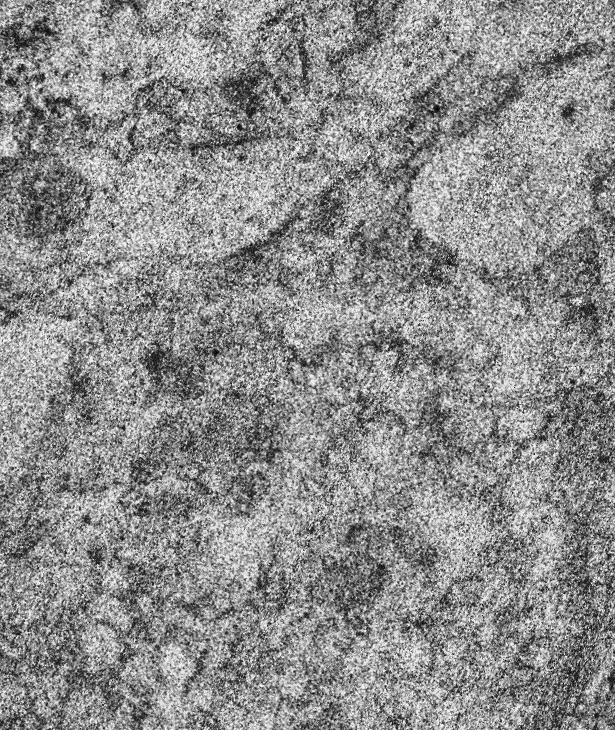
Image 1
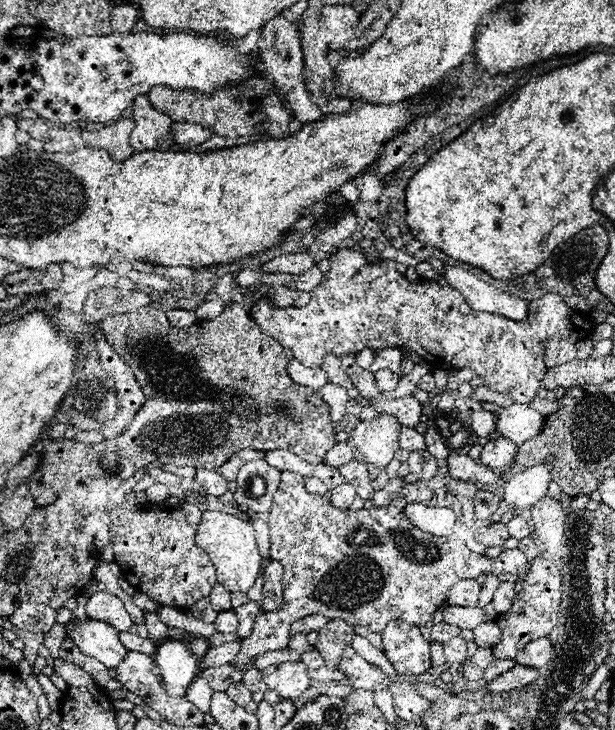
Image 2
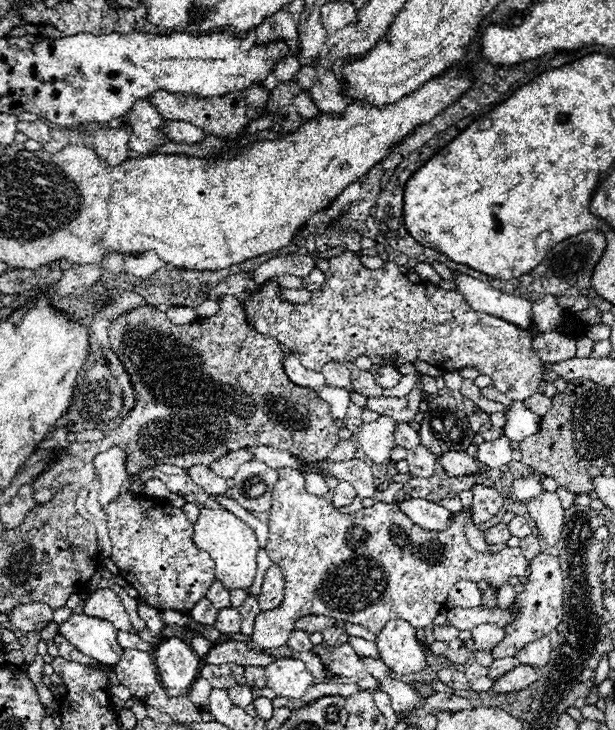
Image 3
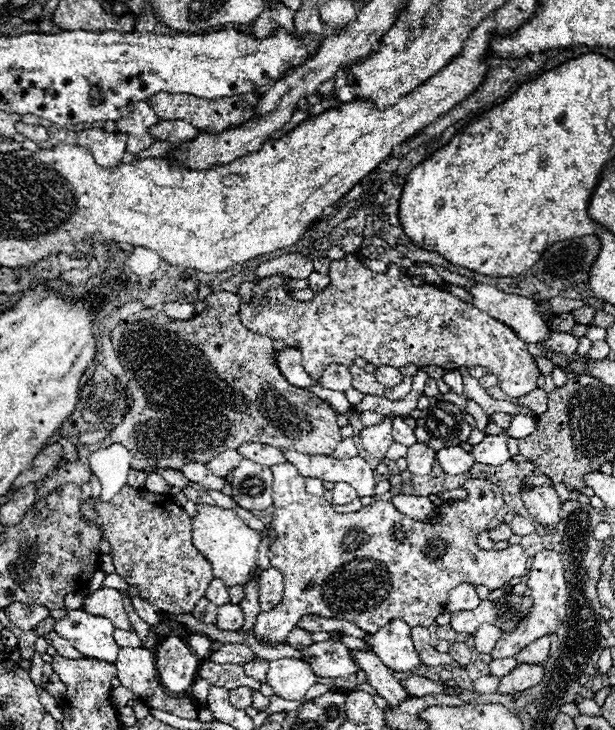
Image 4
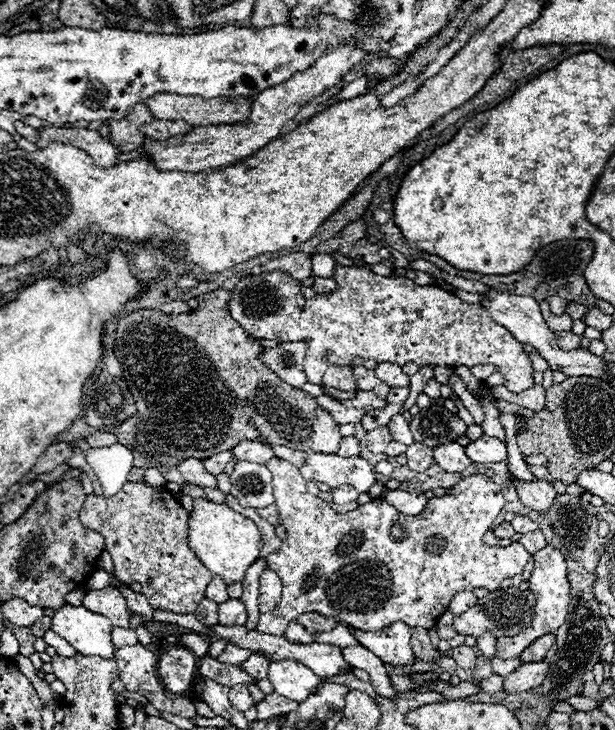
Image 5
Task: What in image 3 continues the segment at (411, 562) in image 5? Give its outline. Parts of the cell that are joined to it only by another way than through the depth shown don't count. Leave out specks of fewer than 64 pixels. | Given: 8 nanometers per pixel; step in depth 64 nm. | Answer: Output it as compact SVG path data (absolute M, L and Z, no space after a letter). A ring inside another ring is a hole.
M278 468L278 482L272 492L272 508L270 508L270 538L266 552L274 564L278 564L284 572L284 600L278 608L260 612L256 616L254 632L246 642L248 650L274 650L286 646L290 632L294 630L294 622L310 616L330 616L334 620L344 620L350 624L360 624L366 630L378 634L388 620L402 618L414 628L430 626L438 612L444 608L448 590L464 578L484 580L494 586L502 586L512 576L526 576L528 560L519 547L506 547L498 554L476 552L468 546L462 532L456 532L466 522L464 512L454 516L452 532L424 532L420 526L412 524L412 520L396 506L376 502L372 508L362 508L356 514L338 512L332 502L322 496L308 494L304 490L304 474L290 468ZM476 484L472 488L474 492L474 502L472 502L472 520L474 524L484 524L488 522L492 516L498 514L498 510L504 504L504 498L494 490L494 488L486 488Z

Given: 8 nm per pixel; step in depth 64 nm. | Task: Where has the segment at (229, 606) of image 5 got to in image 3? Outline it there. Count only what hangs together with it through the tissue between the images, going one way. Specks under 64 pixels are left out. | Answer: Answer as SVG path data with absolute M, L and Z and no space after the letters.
M224 608L224 610L220 610L214 626L222 634L236 634L236 632L240 632L240 614L238 614L238 610L236 608Z

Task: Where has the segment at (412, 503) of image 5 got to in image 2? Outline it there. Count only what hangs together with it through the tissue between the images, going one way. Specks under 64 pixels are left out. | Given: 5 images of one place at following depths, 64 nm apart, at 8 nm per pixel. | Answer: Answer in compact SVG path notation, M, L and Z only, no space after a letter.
M408 504L404 508L406 516L416 524L416 528L430 532L434 536L450 534L454 524L458 522L458 516L450 508L440 506L428 506L428 504Z

